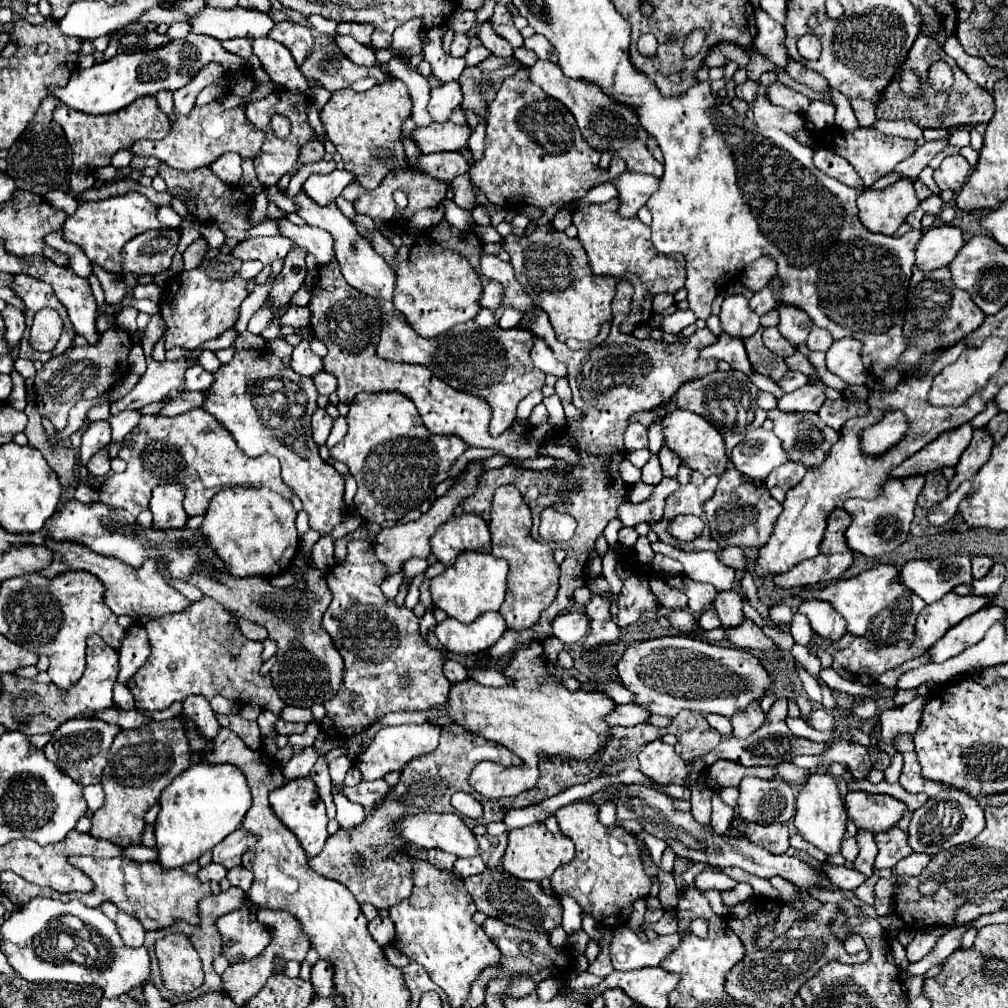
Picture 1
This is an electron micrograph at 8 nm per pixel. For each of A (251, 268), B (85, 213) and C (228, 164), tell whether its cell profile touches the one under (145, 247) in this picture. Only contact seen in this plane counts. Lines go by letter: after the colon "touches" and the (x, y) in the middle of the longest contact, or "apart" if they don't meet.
A: apart
B: touches (129, 241)
C: apart

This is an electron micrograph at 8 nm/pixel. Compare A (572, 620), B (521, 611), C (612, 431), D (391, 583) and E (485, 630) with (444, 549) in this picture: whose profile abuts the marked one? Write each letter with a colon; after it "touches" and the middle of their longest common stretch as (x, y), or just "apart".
A: apart
B: touches (490, 535)
C: touches (476, 514)
D: apart
E: apart

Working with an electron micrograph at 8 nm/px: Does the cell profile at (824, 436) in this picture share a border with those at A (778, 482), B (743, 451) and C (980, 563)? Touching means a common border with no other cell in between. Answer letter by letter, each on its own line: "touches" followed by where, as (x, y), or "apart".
A: touches (798, 462)
B: touches (781, 443)
C: apart

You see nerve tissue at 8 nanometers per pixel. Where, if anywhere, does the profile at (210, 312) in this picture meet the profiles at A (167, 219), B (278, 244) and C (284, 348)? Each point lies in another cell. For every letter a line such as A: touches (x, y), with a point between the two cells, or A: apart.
A: apart
B: touches (236, 257)
C: apart

